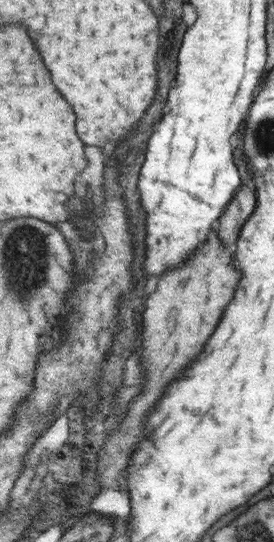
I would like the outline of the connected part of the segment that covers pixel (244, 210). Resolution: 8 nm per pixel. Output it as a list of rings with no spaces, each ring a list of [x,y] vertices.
[[[245,186],[243,191],[237,192],[236,198],[232,200],[232,204],[229,204],[228,210],[224,212],[216,232],[219,232],[221,239],[223,239],[224,244],[228,245],[228,248],[237,242],[241,226],[251,216],[251,212],[257,204],[255,196],[254,189]]]

